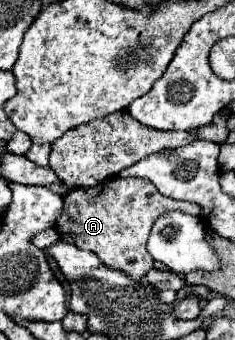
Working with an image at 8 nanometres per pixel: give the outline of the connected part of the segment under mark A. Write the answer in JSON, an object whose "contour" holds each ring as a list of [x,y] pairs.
{"contour":[[[109,178],[93,188],[71,190],[65,196],[65,208],[57,220],[57,230],[65,234],[65,238],[71,238],[75,246],[95,252],[105,266],[123,270],[131,278],[141,280],[153,268],[153,258],[147,252],[149,232],[155,220],[169,210],[199,216],[199,206],[161,196],[147,180]]]}

